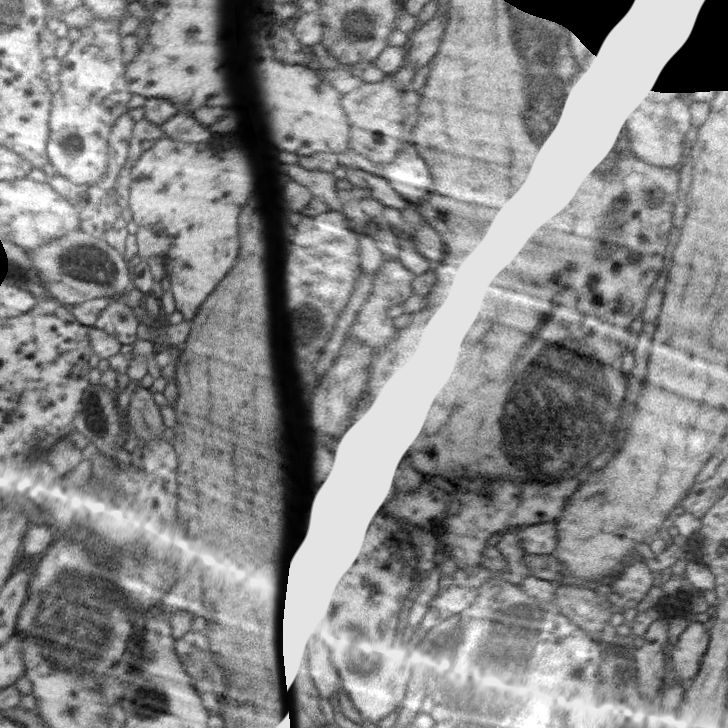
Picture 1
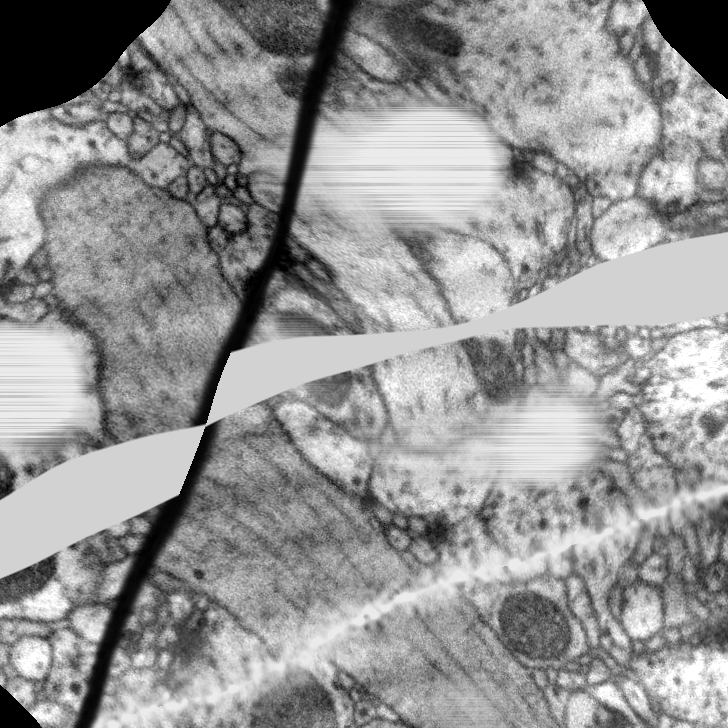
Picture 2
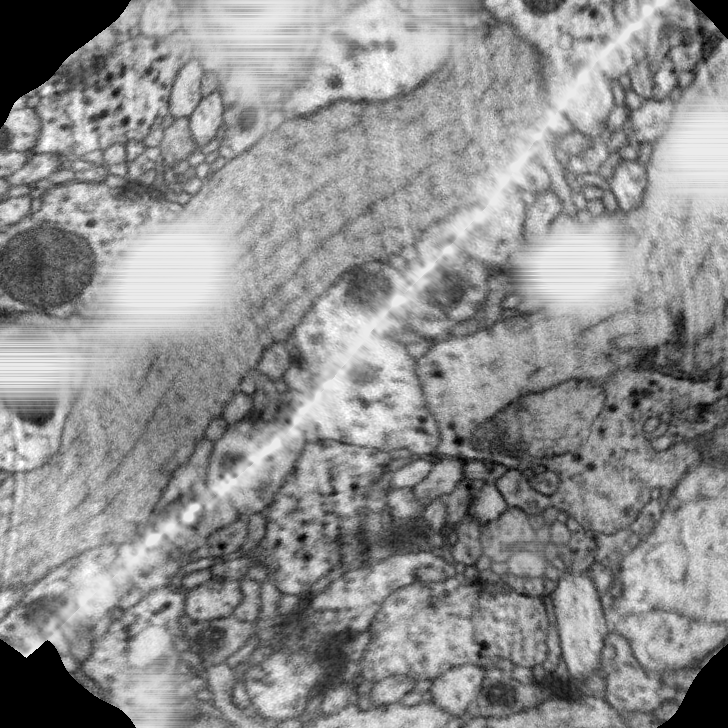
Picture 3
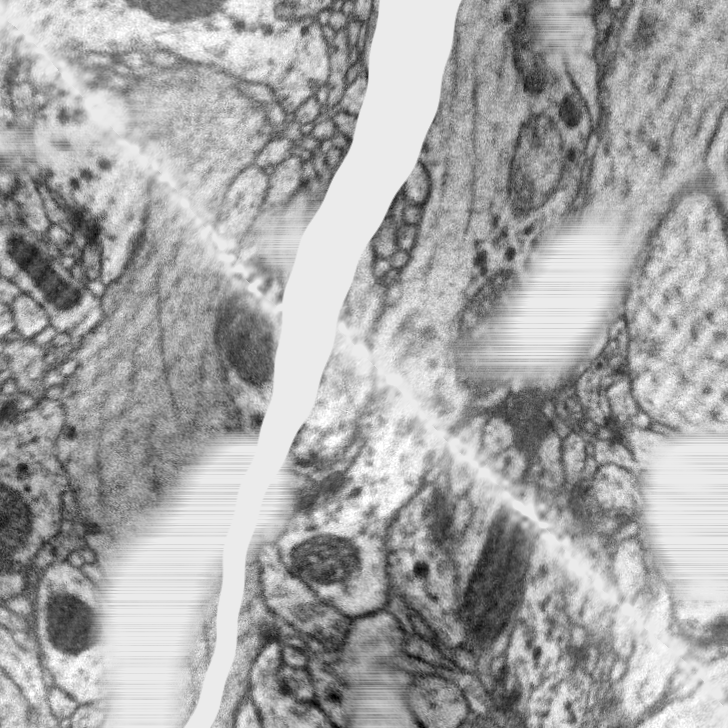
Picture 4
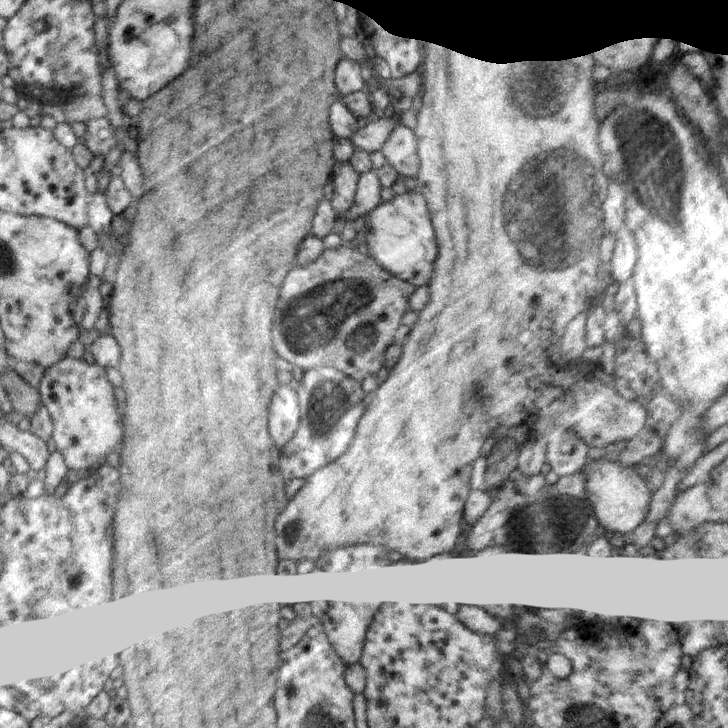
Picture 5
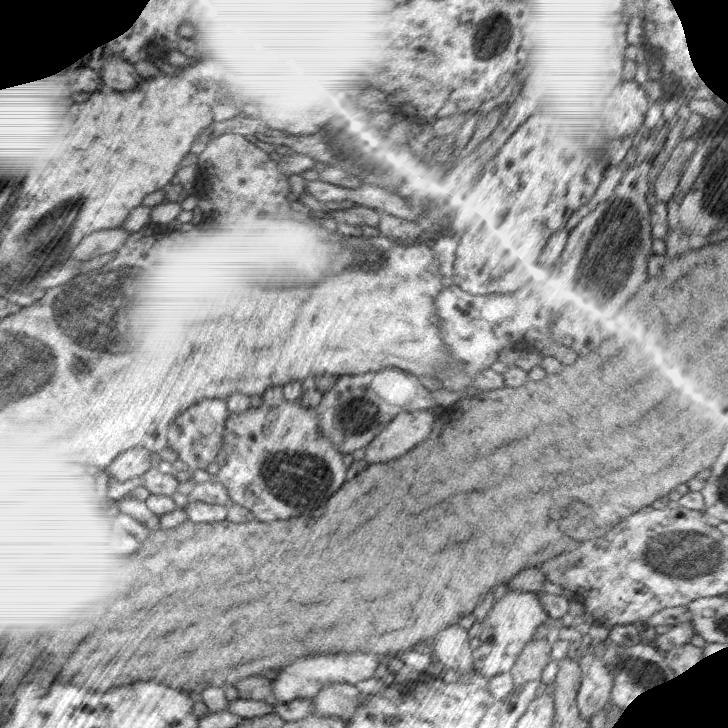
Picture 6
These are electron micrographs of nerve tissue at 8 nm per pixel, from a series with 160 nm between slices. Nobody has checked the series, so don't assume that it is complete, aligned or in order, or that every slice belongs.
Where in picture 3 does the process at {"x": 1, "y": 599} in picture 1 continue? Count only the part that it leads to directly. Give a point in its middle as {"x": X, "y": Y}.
{"x": 7, "y": 212}

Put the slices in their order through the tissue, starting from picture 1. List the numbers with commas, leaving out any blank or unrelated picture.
1, 4, 3, 2, 6, 5

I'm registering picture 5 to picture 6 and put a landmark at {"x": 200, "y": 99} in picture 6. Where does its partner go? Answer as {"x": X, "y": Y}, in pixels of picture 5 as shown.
{"x": 698, "y": 433}

